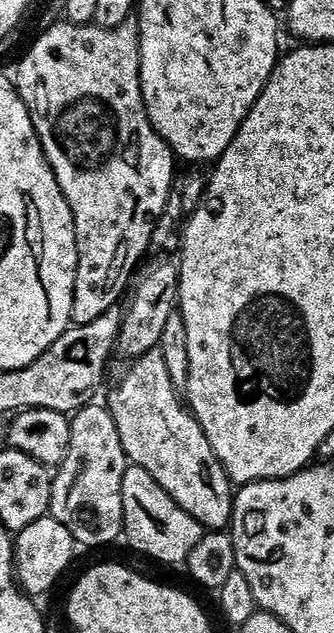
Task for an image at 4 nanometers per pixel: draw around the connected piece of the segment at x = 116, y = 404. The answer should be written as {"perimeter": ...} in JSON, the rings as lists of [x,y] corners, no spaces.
{"perimeter":[[[151,349],[146,355],[135,358],[128,369],[128,374],[120,381],[120,386],[112,393],[110,408],[112,418],[118,427],[122,447],[131,464],[142,467],[158,481],[158,486],[166,491],[182,510],[193,516],[205,530],[224,531],[232,523],[232,503],[234,500],[234,482],[228,477],[224,464],[214,455],[210,439],[202,427],[186,408],[185,402],[176,394],[176,385],[172,382],[172,373],[168,370],[168,361],[160,349]]]}

